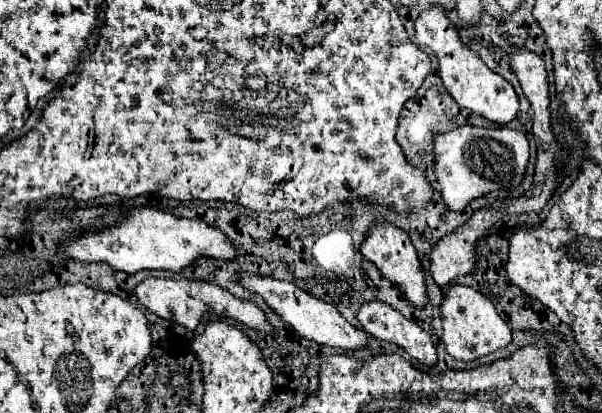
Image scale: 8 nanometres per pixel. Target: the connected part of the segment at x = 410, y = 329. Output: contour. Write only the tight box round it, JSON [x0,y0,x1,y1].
[357,302,437,366]

